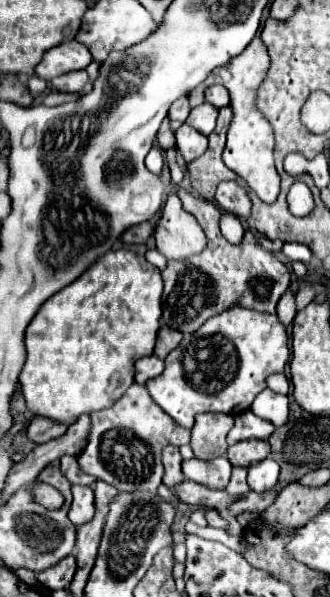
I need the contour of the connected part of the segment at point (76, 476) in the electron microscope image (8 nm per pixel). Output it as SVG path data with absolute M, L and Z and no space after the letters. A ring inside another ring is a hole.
M61 457L61 471L63 475L71 481L71 483L79 483L79 485L93 485L97 479L93 479L93 475L85 475L77 463L77 457Z

